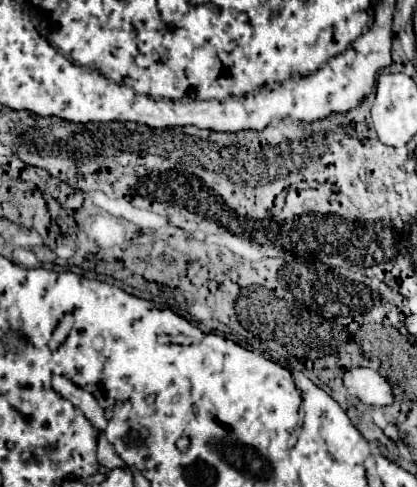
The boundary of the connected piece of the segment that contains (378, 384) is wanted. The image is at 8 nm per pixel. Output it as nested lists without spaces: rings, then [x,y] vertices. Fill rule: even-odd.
[[[355,367],[343,373],[343,385],[365,405],[393,405],[395,395],[391,383],[375,369]]]

